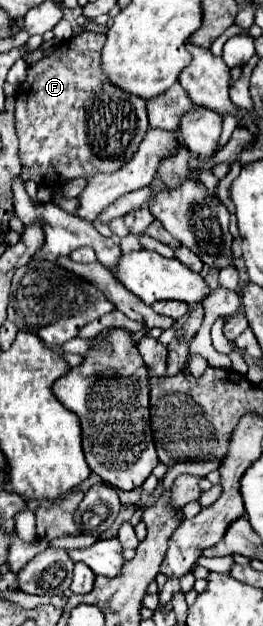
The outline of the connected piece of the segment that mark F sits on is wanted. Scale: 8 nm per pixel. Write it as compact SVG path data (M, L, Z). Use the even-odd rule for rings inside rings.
M84 32L84 34L76 36L76 38L70 38L70 40L62 42L60 48L58 48L52 56L40 60L40 62L36 62L36 64L32 64L32 66L28 68L26 80L20 84L20 88L18 88L18 98L16 98L16 134L18 134L18 140L20 140L20 150L18 150L20 162L22 162L22 172L20 172L20 176L22 176L24 182L34 180L38 186L42 186L42 184L52 184L52 182L56 182L56 180L68 182L70 178L86 178L86 180L90 180L90 178L92 178L94 174L98 174L98 172L112 174L112 172L116 172L126 160L130 160L130 156L136 152L138 144L142 142L142 138L144 138L144 134L146 134L146 130L148 130L146 100L142 100L140 96L130 96L130 92L122 92L120 88L114 88L114 84L108 84L106 76L102 76L100 52L102 52L102 48L104 48L104 42L106 42L106 36L104 36L104 34Z

